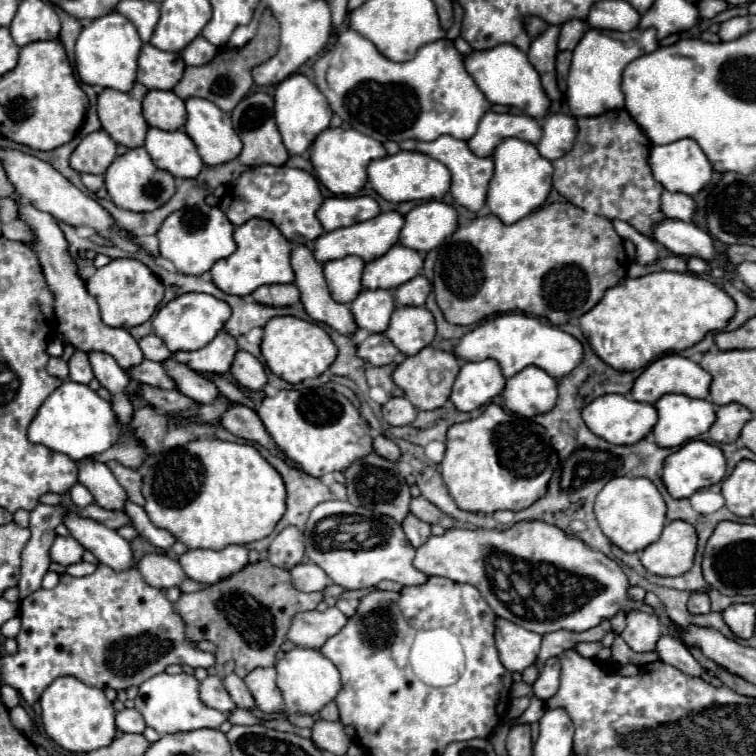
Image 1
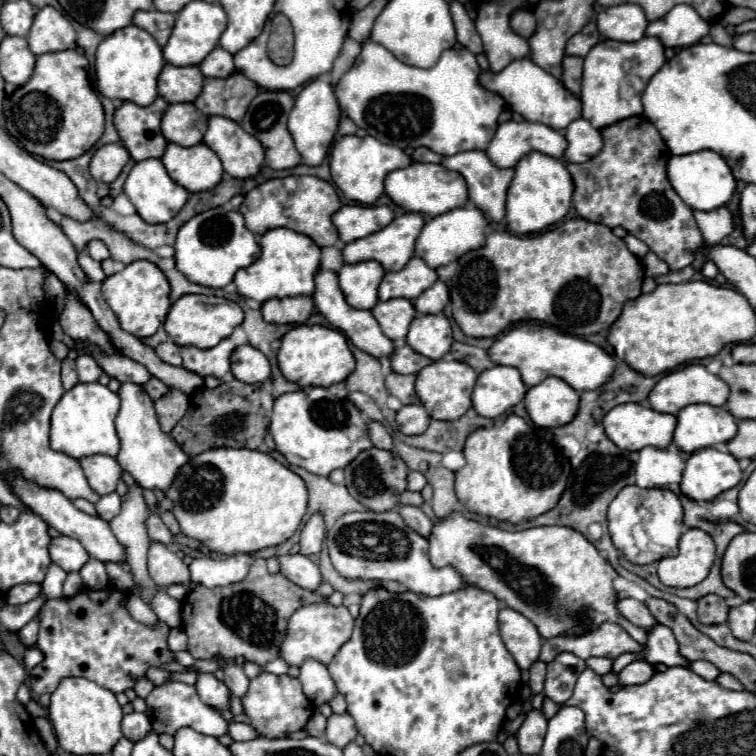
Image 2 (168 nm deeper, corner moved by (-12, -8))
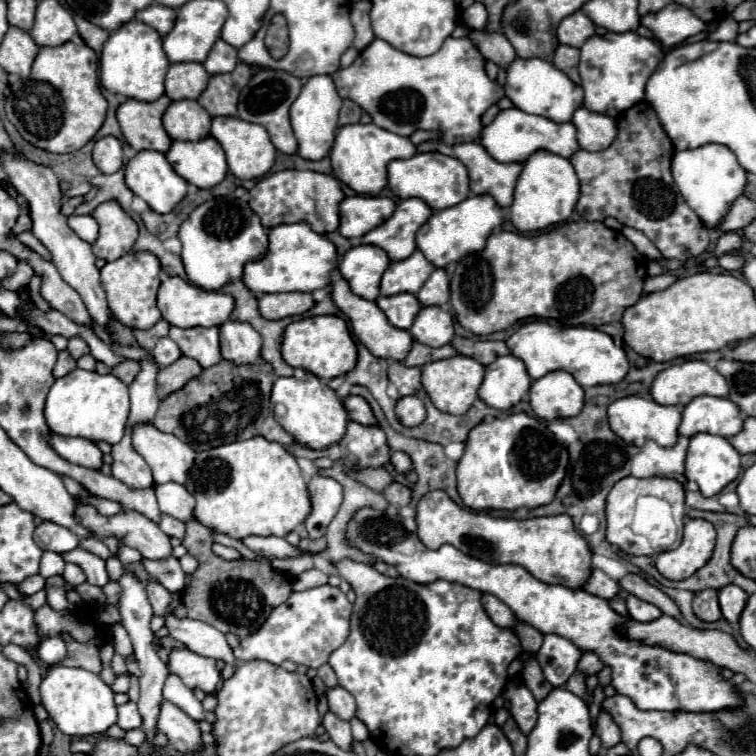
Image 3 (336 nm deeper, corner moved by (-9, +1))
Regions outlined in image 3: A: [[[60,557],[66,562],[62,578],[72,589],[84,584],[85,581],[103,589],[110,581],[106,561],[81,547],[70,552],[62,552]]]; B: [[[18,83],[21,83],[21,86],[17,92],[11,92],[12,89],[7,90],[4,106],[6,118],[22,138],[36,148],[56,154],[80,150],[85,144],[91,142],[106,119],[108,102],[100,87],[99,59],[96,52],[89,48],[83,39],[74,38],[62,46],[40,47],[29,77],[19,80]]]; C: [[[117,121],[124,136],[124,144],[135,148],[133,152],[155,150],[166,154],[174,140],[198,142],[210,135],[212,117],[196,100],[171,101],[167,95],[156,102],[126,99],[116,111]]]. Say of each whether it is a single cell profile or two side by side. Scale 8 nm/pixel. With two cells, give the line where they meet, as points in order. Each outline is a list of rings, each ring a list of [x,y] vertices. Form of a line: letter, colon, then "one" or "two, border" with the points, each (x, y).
A: two, border (66, 563), (75, 563), (84, 573), (86, 580)
B: one
C: two, border (172, 101), (161, 118), (164, 130), (172, 140)

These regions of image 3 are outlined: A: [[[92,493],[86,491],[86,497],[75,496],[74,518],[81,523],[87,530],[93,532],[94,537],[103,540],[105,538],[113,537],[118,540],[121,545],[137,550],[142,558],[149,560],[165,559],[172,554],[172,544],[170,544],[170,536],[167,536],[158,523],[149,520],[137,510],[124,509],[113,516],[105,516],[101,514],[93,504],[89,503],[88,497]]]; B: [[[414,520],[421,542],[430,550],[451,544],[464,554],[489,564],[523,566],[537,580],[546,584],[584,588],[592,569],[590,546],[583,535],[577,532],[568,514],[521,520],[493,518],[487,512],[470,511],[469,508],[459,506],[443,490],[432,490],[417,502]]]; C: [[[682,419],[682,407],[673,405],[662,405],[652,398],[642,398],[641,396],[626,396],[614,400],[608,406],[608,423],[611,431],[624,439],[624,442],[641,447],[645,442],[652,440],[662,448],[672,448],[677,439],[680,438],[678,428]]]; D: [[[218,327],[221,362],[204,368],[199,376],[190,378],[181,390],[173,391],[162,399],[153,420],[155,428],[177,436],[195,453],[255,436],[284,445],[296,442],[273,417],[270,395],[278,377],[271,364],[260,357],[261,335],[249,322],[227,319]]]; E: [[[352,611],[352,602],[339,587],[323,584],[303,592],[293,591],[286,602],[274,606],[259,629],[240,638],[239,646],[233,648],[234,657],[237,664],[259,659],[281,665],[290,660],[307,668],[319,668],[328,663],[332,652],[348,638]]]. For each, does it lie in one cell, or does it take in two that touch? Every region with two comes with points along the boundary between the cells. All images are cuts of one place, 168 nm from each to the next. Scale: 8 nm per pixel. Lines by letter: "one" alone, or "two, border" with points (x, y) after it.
A: one
B: one
C: one
D: two, border (260, 357), (256, 362), (243, 364), (234, 363), (229, 359), (222, 359)
E: one

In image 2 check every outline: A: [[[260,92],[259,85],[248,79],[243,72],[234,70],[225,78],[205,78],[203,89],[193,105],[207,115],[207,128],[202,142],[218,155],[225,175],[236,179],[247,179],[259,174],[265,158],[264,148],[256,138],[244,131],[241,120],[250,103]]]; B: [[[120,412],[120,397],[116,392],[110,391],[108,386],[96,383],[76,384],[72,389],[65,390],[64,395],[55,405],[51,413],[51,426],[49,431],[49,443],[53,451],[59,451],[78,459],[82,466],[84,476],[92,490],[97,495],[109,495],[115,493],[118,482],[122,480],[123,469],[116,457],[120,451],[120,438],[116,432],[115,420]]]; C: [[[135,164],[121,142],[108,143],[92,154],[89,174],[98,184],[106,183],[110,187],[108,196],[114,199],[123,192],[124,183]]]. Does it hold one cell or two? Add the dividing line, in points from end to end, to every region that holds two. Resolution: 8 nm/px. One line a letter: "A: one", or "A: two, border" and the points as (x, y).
A: two, border (208, 117), (211, 114), (220, 114), (240, 124)
B: two, border (115, 458), (99, 453), (90, 454), (78, 459)
C: two, border (131, 158), (120, 172), (109, 185)

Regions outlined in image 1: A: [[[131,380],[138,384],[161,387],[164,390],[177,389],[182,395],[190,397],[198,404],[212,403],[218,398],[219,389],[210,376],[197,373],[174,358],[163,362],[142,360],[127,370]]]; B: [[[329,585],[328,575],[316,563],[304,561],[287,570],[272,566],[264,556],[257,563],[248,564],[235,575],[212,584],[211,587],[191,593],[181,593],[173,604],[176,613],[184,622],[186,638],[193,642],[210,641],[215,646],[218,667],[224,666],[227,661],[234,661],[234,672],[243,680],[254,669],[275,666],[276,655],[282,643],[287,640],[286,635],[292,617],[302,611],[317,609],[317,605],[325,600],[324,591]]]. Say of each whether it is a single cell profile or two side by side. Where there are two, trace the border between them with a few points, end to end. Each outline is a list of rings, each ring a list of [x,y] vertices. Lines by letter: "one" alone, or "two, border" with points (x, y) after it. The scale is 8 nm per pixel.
A: two, border (162, 362), (165, 373), (174, 383), (175, 387)
B: two, border (289, 570), (291, 584), (298, 590), (319, 590), (323, 592)

